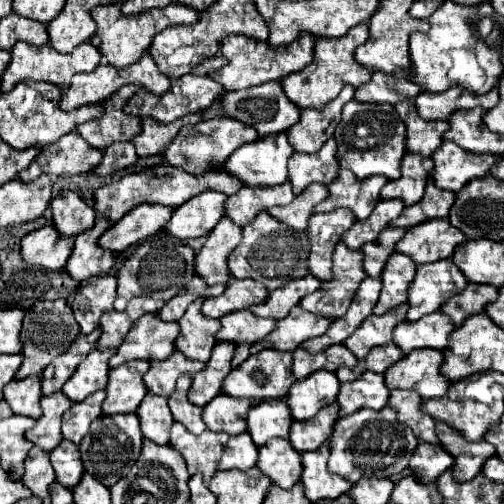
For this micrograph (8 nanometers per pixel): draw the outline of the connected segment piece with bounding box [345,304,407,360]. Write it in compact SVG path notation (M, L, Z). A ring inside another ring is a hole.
M401 304L401 306L397 306L395 310L389 310L383 316L371 314L367 320L361 322L359 330L355 330L351 334L351 338L347 338L345 346L359 360L363 360L371 348L391 342L391 332L399 322L405 320L405 314L407 314L407 304Z

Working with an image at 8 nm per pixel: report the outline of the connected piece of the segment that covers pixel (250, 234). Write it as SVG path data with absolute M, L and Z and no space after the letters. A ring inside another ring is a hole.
M263 212L253 220L253 224L243 226L243 238L239 246L229 254L227 264L235 278L251 278L263 282L267 290L275 290L293 278L301 278L309 274L305 264L307 256L309 256L307 232L293 230L271 218L267 212Z

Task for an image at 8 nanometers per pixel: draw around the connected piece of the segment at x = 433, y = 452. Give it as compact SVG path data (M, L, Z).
M419 442L415 452L411 454L409 460L409 470L423 482L423 484L433 484L437 478L453 466L453 458L449 452L445 452L443 446L435 444L425 444Z

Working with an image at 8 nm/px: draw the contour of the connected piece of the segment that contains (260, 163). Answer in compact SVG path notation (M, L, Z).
M271 134L235 150L223 164L223 170L239 178L243 186L277 186L287 180L287 160L291 154L287 134Z

